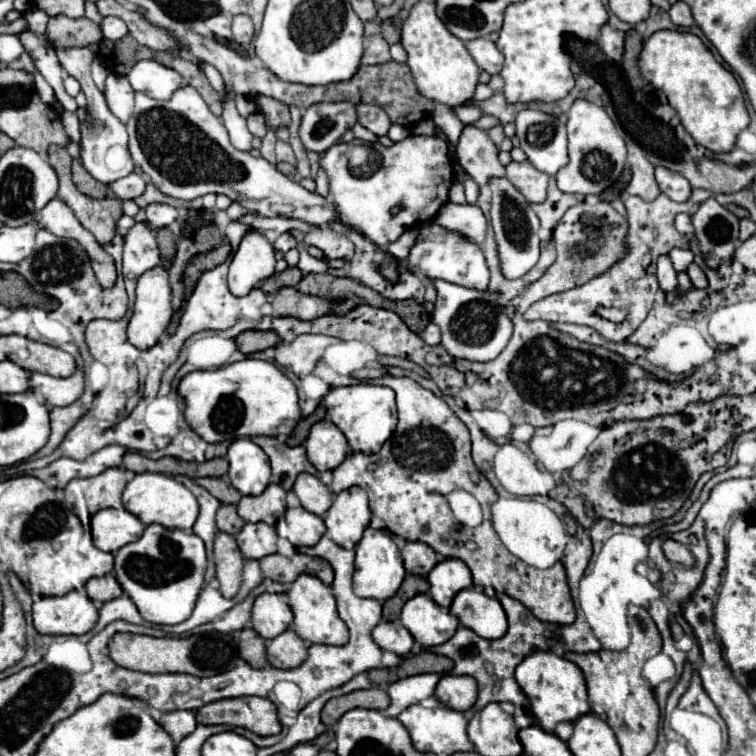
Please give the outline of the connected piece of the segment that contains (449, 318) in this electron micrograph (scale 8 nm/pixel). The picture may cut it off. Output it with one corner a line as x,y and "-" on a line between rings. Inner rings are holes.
445,280
431,282
437,288
437,302
431,314
431,322
435,322
441,328
441,346
453,358
465,358
471,362
495,360
513,334
513,324
501,312
503,308
497,302
497,294
463,288

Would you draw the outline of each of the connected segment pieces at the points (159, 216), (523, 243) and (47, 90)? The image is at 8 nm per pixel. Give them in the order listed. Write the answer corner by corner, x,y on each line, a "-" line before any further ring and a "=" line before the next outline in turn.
151,204
145,208
145,212
147,212
147,224
155,230
171,226
181,216
181,212
169,204
=
507,178
493,180
489,184
493,192
491,200
491,226
495,232
495,242
497,242
497,254
499,254
499,266
501,274
505,278
521,278
525,276
539,260
541,252
541,240
539,240
539,220
535,212
529,206
529,202
509,184
=
35,72
33,74
35,76
35,88
37,88
37,94
39,94
39,98
45,102
45,104
49,104
49,106
55,106
57,104
57,98
55,98
55,92
53,92
53,88
45,82
45,78
39,74
39,72

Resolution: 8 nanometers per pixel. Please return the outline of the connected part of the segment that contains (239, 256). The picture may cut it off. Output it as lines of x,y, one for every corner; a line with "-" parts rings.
251,230
239,244
229,266
229,290
233,296
247,296
261,280
275,274
275,250
267,238

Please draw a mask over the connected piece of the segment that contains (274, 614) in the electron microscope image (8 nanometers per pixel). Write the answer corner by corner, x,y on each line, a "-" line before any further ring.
261,594
253,604
253,630
271,640
285,632
293,622
287,594

